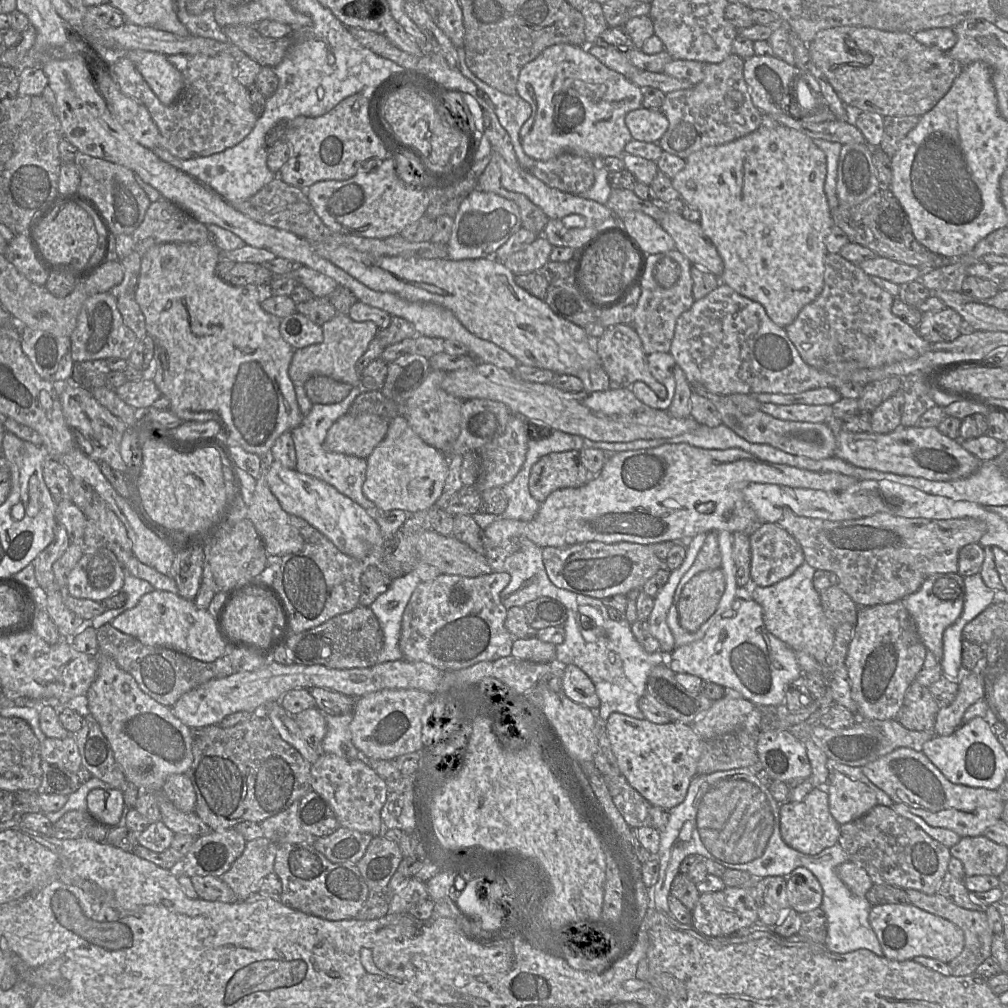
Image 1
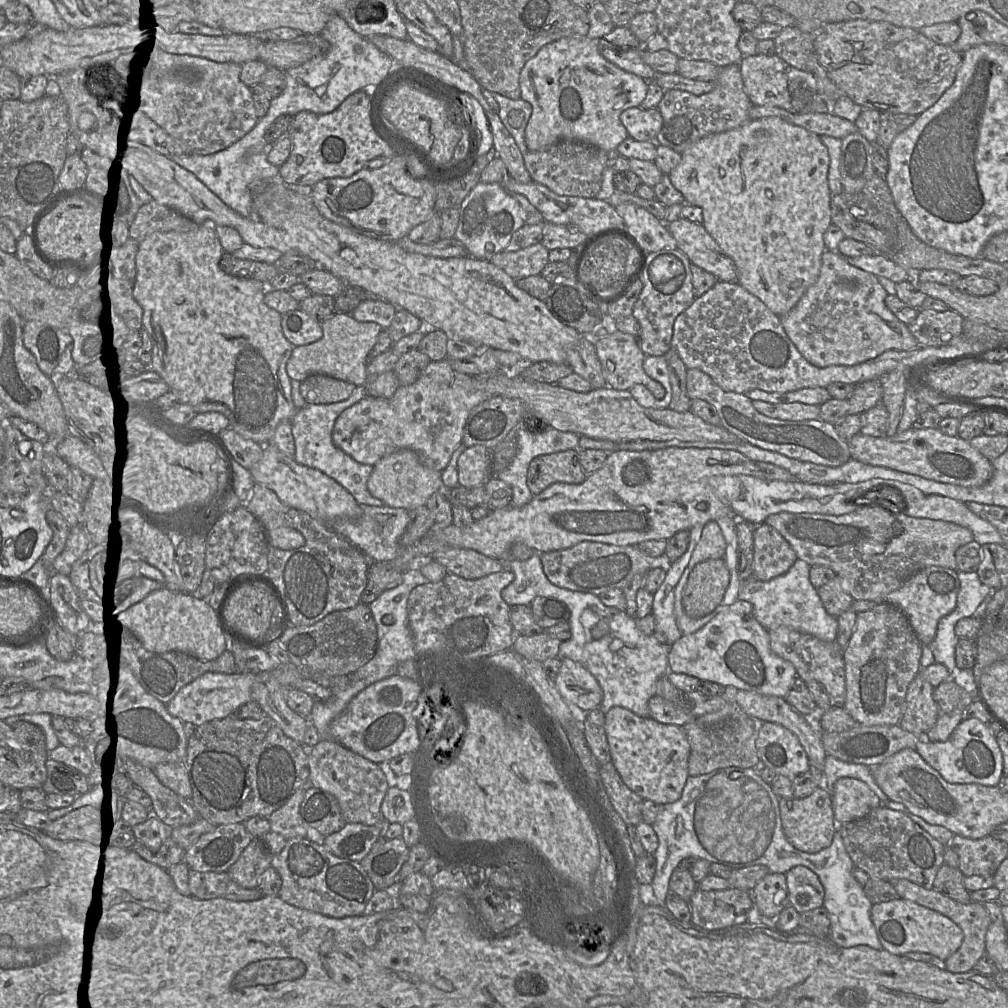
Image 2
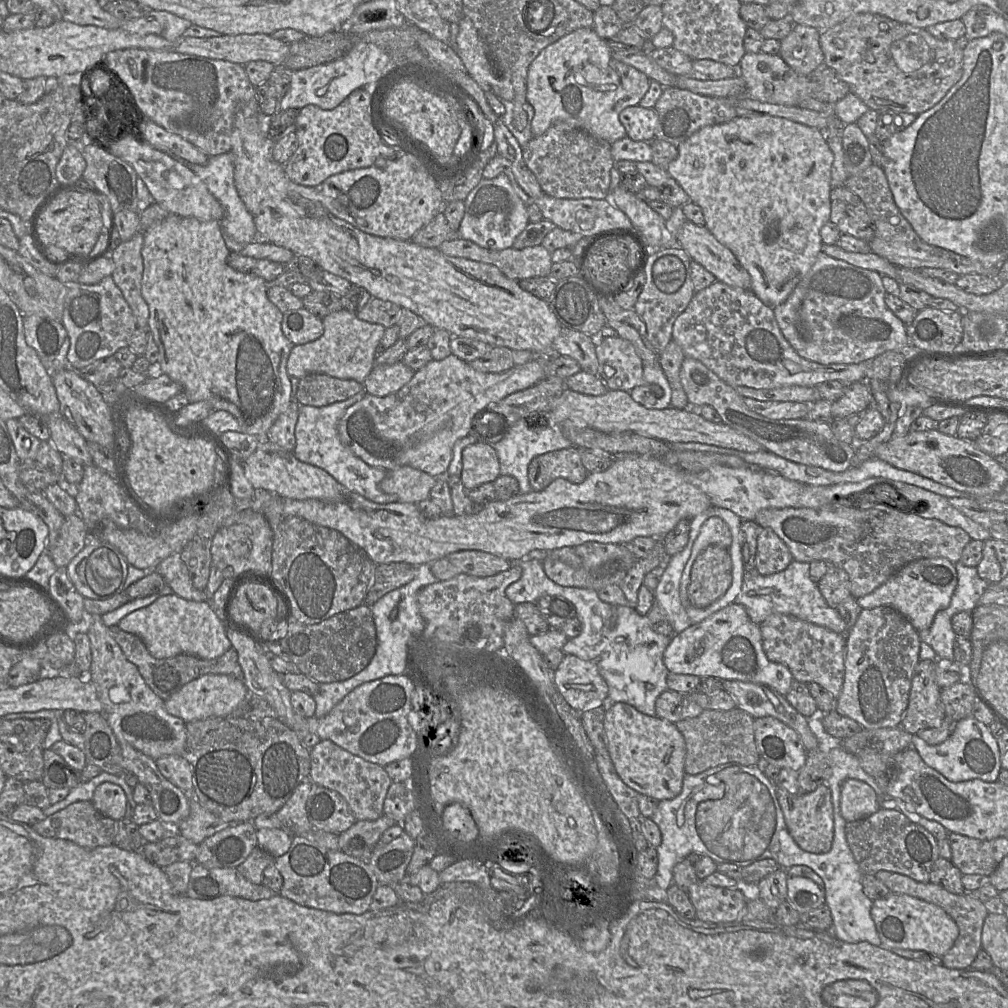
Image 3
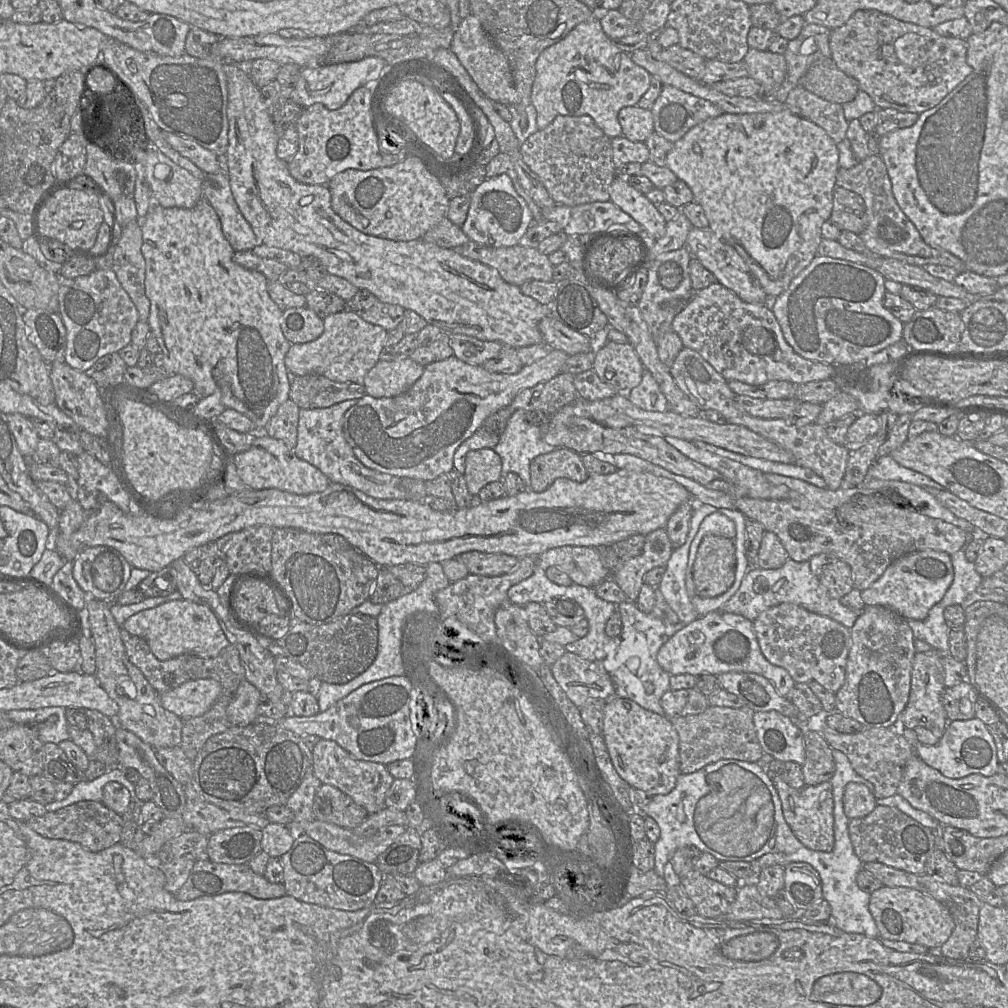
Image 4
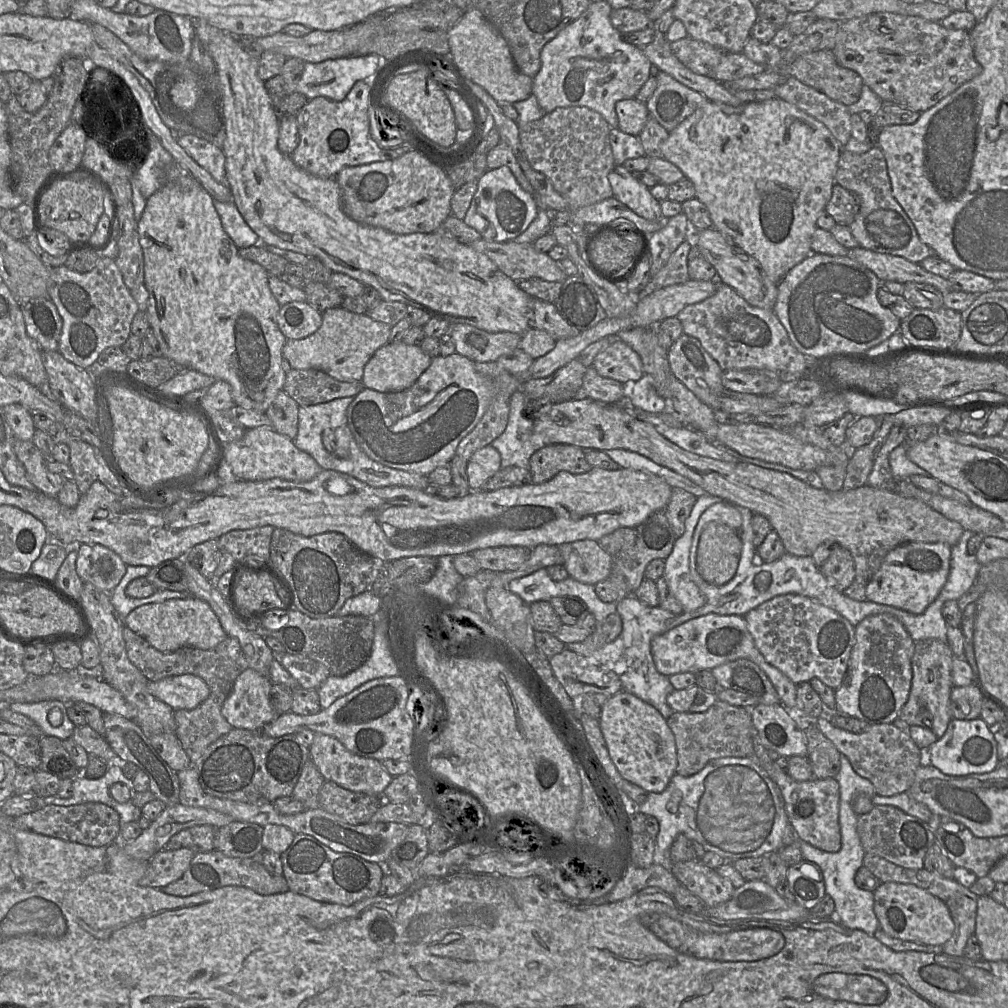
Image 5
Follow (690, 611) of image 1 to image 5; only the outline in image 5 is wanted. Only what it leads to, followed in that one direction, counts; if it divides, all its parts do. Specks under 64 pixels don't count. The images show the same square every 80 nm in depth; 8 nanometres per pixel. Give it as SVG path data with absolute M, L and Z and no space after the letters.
M719 521L707 523L699 538L696 568L704 581L722 586L734 576L740 560L739 531Z

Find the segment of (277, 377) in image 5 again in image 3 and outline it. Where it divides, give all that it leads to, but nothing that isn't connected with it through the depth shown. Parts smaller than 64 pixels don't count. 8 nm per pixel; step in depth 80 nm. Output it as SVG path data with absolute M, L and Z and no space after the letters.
M169 214L165 219L147 229L143 238L141 254L144 270L141 293L150 310L149 330L152 332L159 349L159 360L155 370L168 375L173 381L180 384L189 403L206 401L213 410L228 411L237 419L242 433L264 439L273 423L288 409L292 402L290 376L287 373L287 360L294 346L283 334L281 328L283 313L267 297L269 284L261 277L236 271L227 264L226 259L230 251L224 242L219 221L200 221L193 217Z

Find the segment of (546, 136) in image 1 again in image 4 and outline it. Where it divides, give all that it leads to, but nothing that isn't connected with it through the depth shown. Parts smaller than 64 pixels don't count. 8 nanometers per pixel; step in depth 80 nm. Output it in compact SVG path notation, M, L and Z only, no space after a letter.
M595 15L540 53L531 91L531 103L537 112L537 128L545 128L558 115L588 115L611 139L620 136L619 111L637 105L648 90L650 79L651 74L634 63L629 53L621 50L604 33Z

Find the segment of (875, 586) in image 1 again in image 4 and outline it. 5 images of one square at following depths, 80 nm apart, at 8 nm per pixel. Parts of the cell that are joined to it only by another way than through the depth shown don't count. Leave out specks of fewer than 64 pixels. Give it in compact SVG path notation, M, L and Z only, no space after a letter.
M764 473L764 476L773 485L786 485L790 490L789 497L781 500L740 497L736 499L736 509L747 519L759 522L766 531L775 533L789 558L794 561L809 561L812 556L821 553L835 554L838 559L850 566L853 586L860 591L869 588L893 561L905 554L929 549L952 555L967 544L967 533L964 530L943 520L921 514L911 506L894 504L891 493L887 496L882 493L863 495L867 500L867 506L861 506L854 502L859 493L859 486L830 490L779 474Z

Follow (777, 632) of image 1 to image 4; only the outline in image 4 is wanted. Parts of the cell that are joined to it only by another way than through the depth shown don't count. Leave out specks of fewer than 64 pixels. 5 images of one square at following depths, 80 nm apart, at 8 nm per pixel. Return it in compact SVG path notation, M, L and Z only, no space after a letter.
M791 558L777 569L750 567L737 592L721 607L720 611L738 614L753 622L761 612L782 603L801 606L810 612L826 616L848 629L852 628L861 613L844 606L840 600L832 598L821 584L819 577L812 573L809 561L797 562Z

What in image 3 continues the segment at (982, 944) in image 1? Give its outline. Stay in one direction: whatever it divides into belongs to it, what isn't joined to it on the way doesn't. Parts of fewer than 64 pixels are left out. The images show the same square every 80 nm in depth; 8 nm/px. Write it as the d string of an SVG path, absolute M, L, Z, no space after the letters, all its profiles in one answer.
M886 870L878 871L876 878L882 881L892 893L907 894L926 902L932 903L942 908L958 925L959 935L953 947L941 958L944 966L953 969L966 969L972 967L978 952L982 949L982 929L984 921L989 914L985 904L976 898L973 894L964 892L962 894L954 894L947 891L941 885L932 882L918 882L906 875L890 872Z

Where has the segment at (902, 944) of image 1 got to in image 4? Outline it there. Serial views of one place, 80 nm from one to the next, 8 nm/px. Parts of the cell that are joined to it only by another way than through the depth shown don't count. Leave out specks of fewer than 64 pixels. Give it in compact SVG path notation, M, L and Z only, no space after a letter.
M888 887L871 893L869 910L882 938L941 948L951 936L955 923L949 910L936 899L908 887Z

